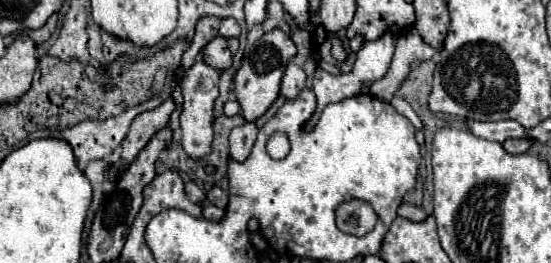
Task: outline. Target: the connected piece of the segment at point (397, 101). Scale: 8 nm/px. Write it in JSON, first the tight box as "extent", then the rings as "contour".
{"extent":[389,96,421,130],"contour":[[[395,96],[391,102],[389,102],[401,116],[405,116],[405,118],[409,118],[409,122],[417,128],[417,130],[421,130],[421,120],[417,118],[417,114],[413,112],[413,108],[403,100],[403,98],[399,98],[399,96]]]}

